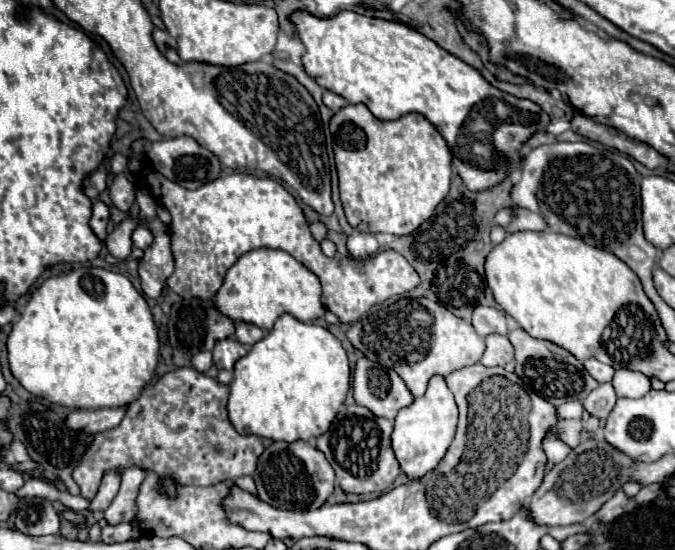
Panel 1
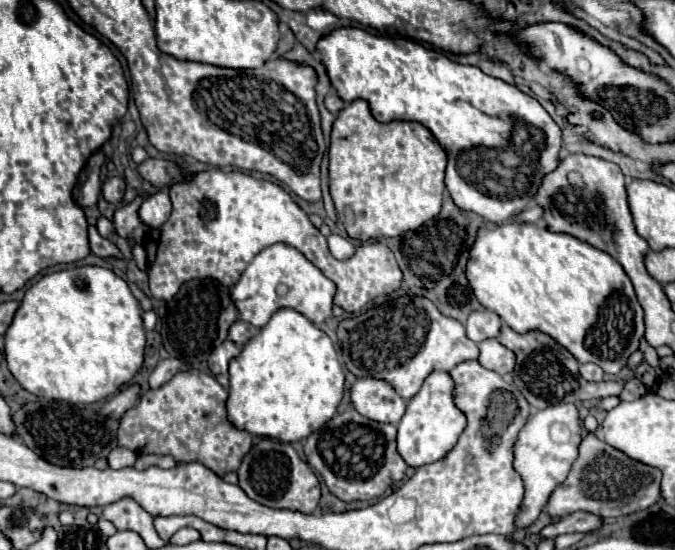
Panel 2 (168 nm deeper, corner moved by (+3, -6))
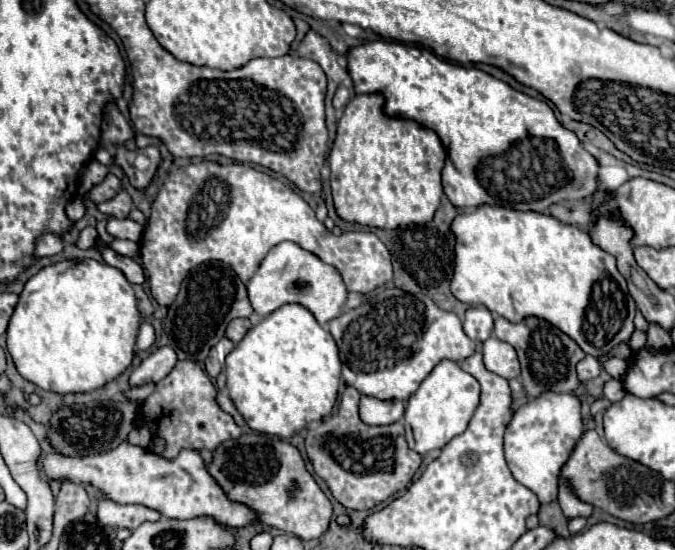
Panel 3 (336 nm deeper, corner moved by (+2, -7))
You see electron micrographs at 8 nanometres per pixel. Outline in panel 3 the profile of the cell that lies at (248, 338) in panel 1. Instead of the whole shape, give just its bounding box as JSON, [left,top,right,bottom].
[227,319,253,343]

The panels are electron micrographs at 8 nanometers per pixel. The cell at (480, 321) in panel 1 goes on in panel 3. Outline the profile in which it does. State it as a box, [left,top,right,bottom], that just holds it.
[463,307,493,341]

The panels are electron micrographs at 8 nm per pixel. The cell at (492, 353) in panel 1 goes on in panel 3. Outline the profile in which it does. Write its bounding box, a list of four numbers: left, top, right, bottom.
[483,337,521,381]

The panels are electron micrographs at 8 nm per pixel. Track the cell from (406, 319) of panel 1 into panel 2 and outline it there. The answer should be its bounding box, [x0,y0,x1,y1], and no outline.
[336,296,478,400]

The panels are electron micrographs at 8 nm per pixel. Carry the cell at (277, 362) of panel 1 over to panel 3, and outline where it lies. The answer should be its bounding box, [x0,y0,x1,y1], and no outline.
[225,303,341,437]

